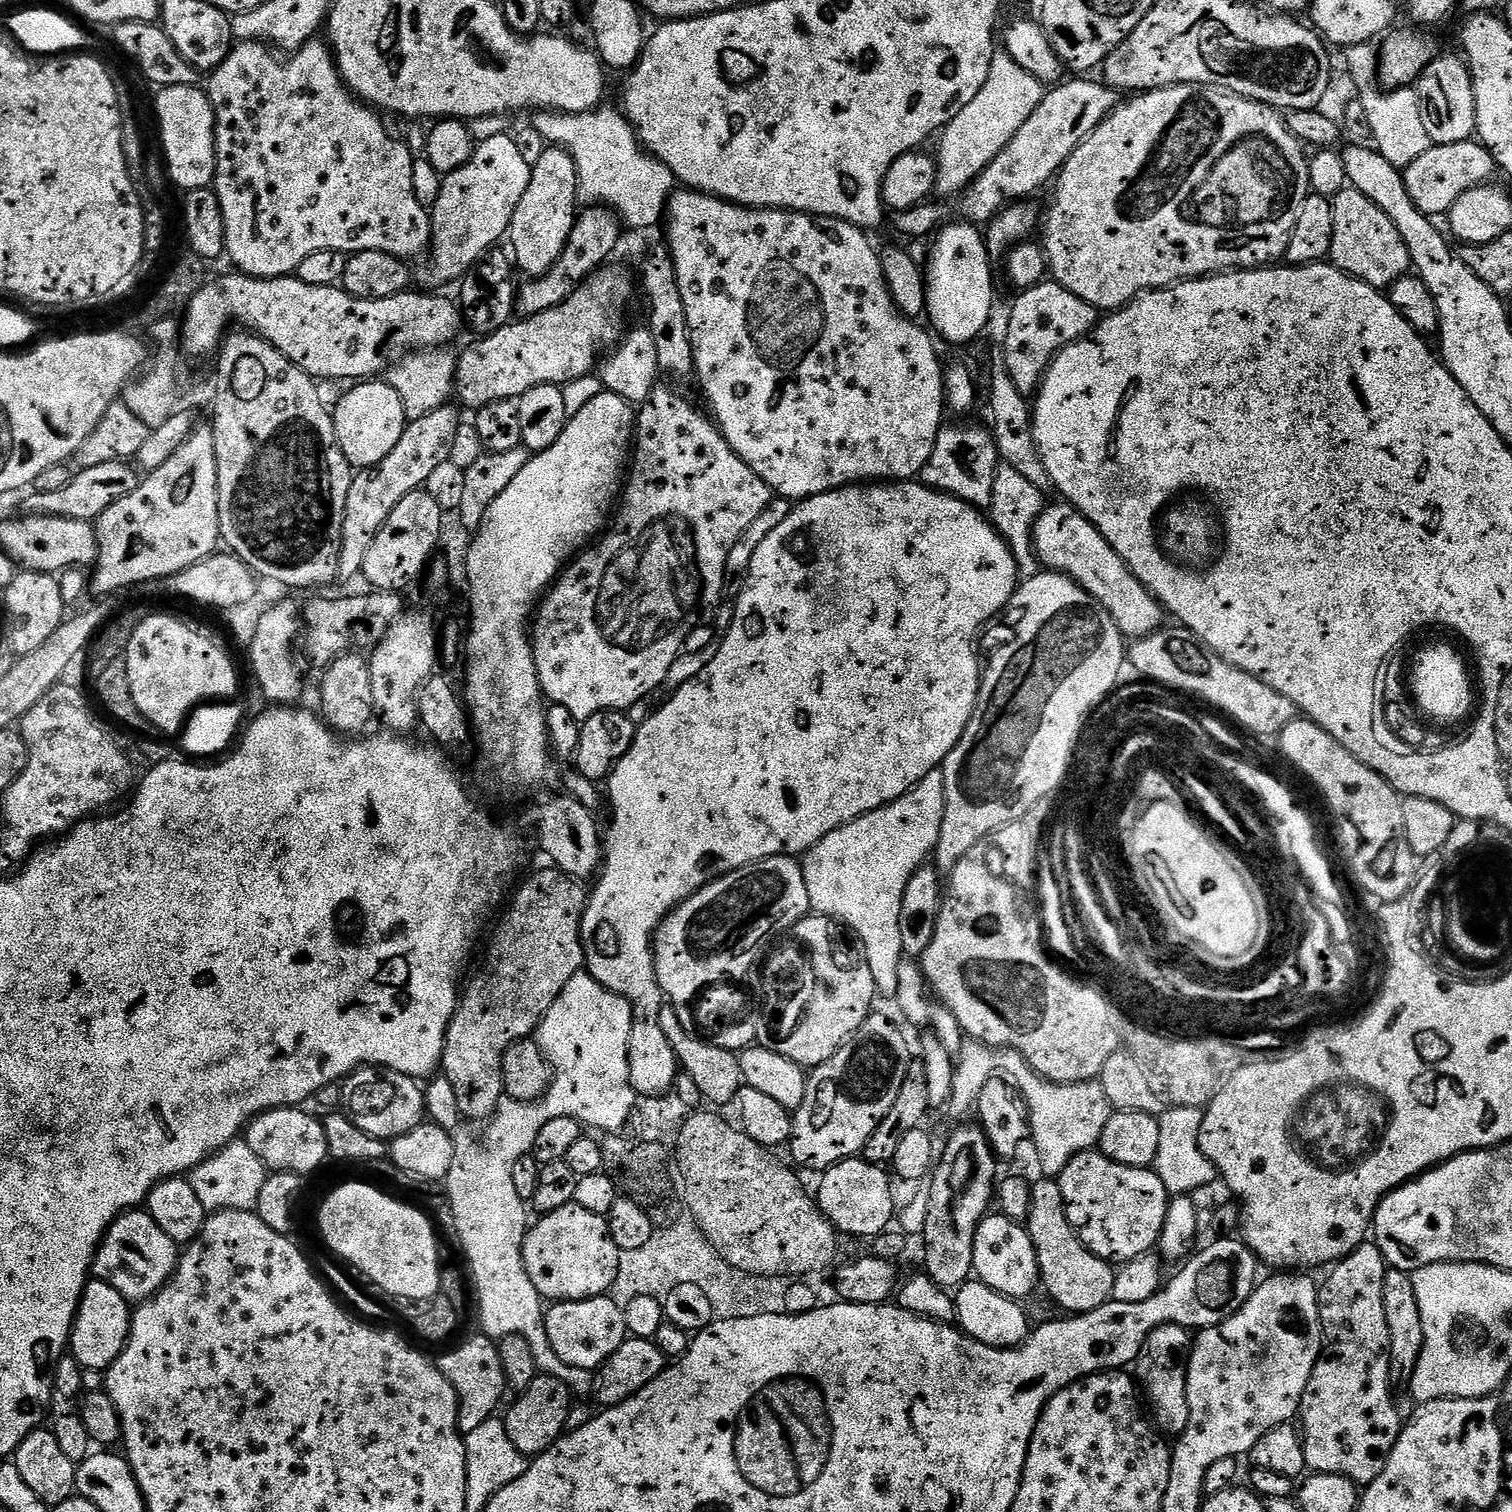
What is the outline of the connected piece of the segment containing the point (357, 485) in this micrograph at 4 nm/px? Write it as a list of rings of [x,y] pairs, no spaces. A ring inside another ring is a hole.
[[[445,406],[426,414],[417,420],[409,420],[404,426],[402,438],[398,438],[398,446],[382,458],[375,468],[362,468],[353,475],[350,482],[350,494],[346,494],[346,514],[342,518],[342,550],[340,551],[341,581],[351,576],[359,577],[364,567],[366,550],[374,542],[378,530],[390,518],[390,510],[406,498],[406,494],[421,491],[427,479],[438,466],[451,458],[454,438],[462,423],[459,407]]]

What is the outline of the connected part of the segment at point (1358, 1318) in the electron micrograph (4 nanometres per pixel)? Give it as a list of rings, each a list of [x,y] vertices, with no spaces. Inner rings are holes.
[[[1365,1242],[1329,1272],[1332,1273],[1325,1278],[1324,1284],[1322,1280],[1318,1288],[1324,1348],[1310,1374],[1310,1382],[1306,1382],[1298,1413],[1299,1423],[1304,1423],[1304,1462],[1313,1473],[1338,1474],[1342,1478],[1350,1478],[1358,1486],[1367,1486],[1379,1478],[1382,1470],[1386,1470],[1386,1462],[1398,1442],[1402,1427],[1400,1412],[1392,1397],[1394,1385],[1388,1361],[1391,1336],[1383,1310],[1384,1255],[1375,1242]]]

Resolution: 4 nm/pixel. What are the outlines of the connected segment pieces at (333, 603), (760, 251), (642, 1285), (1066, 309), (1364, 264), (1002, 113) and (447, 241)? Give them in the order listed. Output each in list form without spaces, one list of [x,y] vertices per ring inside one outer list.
[[[372,590],[367,594],[369,596],[348,596],[345,600],[312,600],[308,605],[303,605],[302,624],[306,631],[302,636],[302,648],[304,644],[309,658],[318,669],[327,669],[345,653],[364,654],[376,648],[405,611],[405,597],[399,592]]]
[[[676,190],[672,197],[668,199],[668,211],[666,213],[666,225],[668,224],[668,241],[666,247],[672,255],[674,270],[678,274],[678,290],[682,290],[682,306],[686,306],[686,322],[692,335],[692,349],[694,350],[694,362],[696,363],[695,379],[700,379],[700,388],[704,391],[704,396],[708,399],[708,404],[712,407],[711,415],[718,425],[721,434],[726,438],[726,442],[766,482],[766,486],[771,488],[777,497],[784,497],[793,502],[809,500],[812,496],[817,496],[823,492],[835,492],[838,488],[859,485],[861,482],[908,482],[919,477],[920,471],[926,466],[930,454],[936,445],[936,439],[940,433],[946,417],[946,393],[944,390],[944,377],[946,375],[945,365],[940,365],[940,356],[936,353],[936,344],[928,337],[927,327],[919,328],[921,325],[915,320],[908,319],[901,314],[898,306],[890,298],[890,290],[886,286],[886,278],[882,274],[879,251],[867,240],[865,229],[858,228],[854,224],[848,224],[844,220],[833,220],[830,216],[809,216],[806,212],[790,212],[778,208],[746,208],[742,204],[730,204],[727,200],[719,200],[716,196],[709,196],[695,190]]]
[[[685,1214],[683,1218],[678,1218],[670,1222],[670,1228],[659,1228],[652,1230],[650,1242],[656,1244],[658,1250],[630,1250],[621,1252],[618,1262],[618,1274],[612,1283],[611,1299],[617,1304],[625,1306],[634,1298],[642,1295],[663,1298],[674,1286],[689,1284],[698,1286],[698,1290],[706,1293],[706,1298],[710,1298],[710,1306],[717,1320],[733,1320],[734,1318],[755,1318],[762,1314],[774,1314],[779,1316],[786,1313],[786,1290],[789,1281],[782,1276],[751,1276],[734,1266],[730,1266],[714,1250],[714,1246],[702,1234],[702,1226],[697,1220]]]
[[[1051,278],[1033,288],[1023,289],[1017,296],[1020,297],[1012,304],[1002,347],[1011,381],[1024,397],[1032,398],[1053,358],[1066,346],[1076,344],[1091,334],[1102,316],[1094,306],[1090,306],[1090,302],[1078,298],[1078,294],[1070,294],[1070,290]]]
[[[1345,186],[1332,200],[1334,214],[1334,238],[1330,263],[1347,276],[1366,282],[1372,288],[1387,290],[1394,282],[1409,275],[1412,259],[1406,250],[1406,242],[1402,242],[1402,234],[1398,234],[1398,226],[1366,198],[1356,188]]]
[[[1005,50],[992,53],[990,74],[986,74],[986,82],[982,82],[982,90],[974,94],[974,98],[966,106],[962,106],[962,114],[953,118],[939,133],[940,153],[935,153],[936,192],[939,195],[959,197],[960,193],[973,184],[1002,154],[1002,150],[1018,134],[1022,122],[1034,114],[1038,102],[1043,98],[1045,89],[1028,74],[1022,66],[1014,62],[1014,58]]]
[[[505,134],[479,141],[469,161],[460,169],[444,176],[442,194],[438,194],[438,202],[434,202],[430,210],[434,252],[436,248],[436,276],[440,280],[456,282],[467,276],[471,268],[477,267],[497,247],[495,244],[500,239],[503,241],[509,235],[511,218],[523,194],[526,193],[532,172],[529,158],[527,160],[524,157],[523,150],[511,140],[510,136]]]

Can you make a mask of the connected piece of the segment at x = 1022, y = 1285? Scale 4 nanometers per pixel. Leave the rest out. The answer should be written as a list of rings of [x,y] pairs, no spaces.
[[[1003,1214],[985,1216],[974,1234],[972,1270],[975,1279],[990,1286],[990,1290],[998,1290],[998,1294],[1017,1302],[1027,1301],[1027,1296],[1040,1284],[1038,1258],[1034,1254],[1034,1242],[1030,1242],[1027,1227]]]

